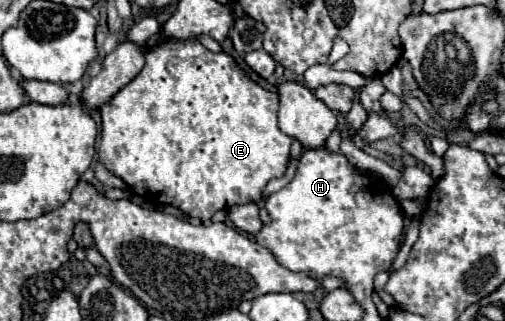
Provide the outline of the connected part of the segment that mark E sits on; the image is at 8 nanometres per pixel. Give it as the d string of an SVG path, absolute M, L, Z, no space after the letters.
M164 36L160 40L160 44L144 48L144 58L146 58L146 64L138 72L138 76L132 82L128 82L108 104L104 104L100 108L100 112L102 112L102 134L100 134L100 146L98 146L98 160L112 174L120 176L128 184L128 188L134 194L142 196L148 204L152 204L152 206L172 204L172 206L180 208L182 212L186 212L190 216L196 216L200 220L210 220L214 212L228 210L230 206L236 206L236 204L258 202L260 196L262 196L264 186L272 178L280 178L286 172L286 166L288 166L288 160L290 160L292 138L282 134L280 128L278 128L278 94L260 88L254 80L250 80L244 72L240 72L240 66L234 62L232 56L228 56L224 52L214 54L194 38L178 40L178 38Z

